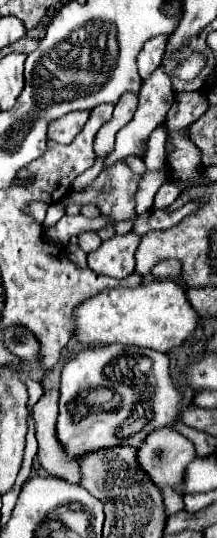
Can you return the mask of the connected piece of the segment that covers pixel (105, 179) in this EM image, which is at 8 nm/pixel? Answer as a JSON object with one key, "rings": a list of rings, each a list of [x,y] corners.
{"rings":[[[118,159],[114,165],[104,169],[90,187],[80,192],[70,192],[60,202],[66,206],[94,203],[102,215],[110,215],[116,223],[126,221],[134,217],[138,181],[140,175],[126,165],[126,159]]]}

